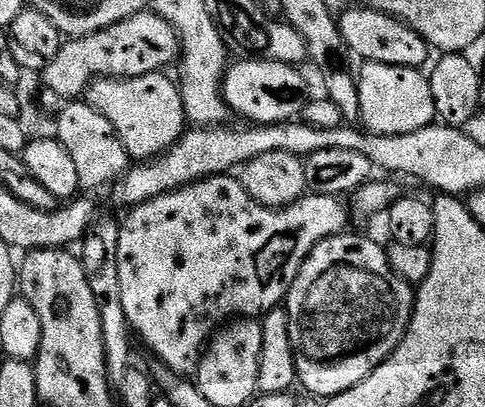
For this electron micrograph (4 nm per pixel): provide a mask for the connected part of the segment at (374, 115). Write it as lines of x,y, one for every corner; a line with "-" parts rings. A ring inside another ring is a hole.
364,63
361,68
356,80
360,123
369,132
378,135
408,134
437,122
430,78
423,70
381,63

